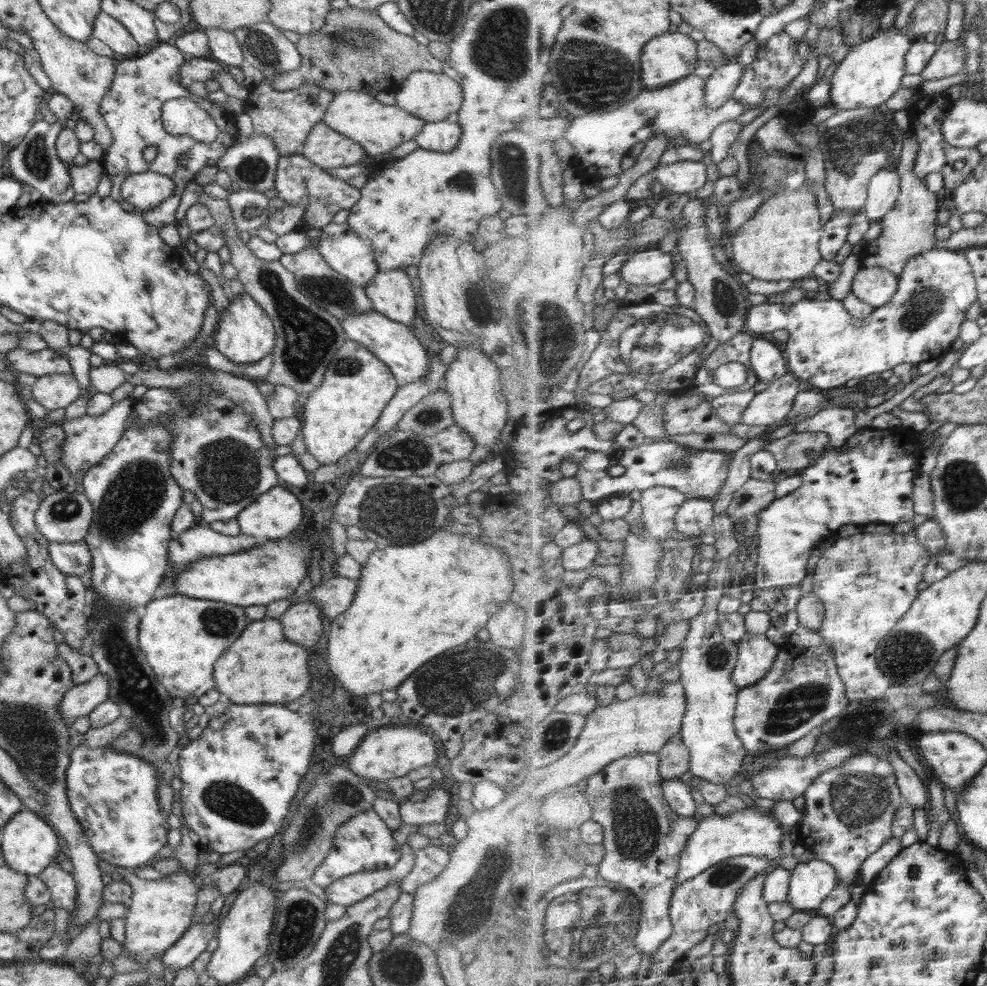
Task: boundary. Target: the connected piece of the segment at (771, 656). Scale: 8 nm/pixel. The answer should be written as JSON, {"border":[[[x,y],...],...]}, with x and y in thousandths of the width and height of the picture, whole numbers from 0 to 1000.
{"border":[[[759,641],[752,648],[750,665],[744,681],[746,694],[752,699],[770,692],[787,673],[790,654],[784,653],[776,643]]]}

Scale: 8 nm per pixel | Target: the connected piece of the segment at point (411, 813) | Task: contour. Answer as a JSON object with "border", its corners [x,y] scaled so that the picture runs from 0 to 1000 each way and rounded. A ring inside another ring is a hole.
{"border":[[[451,798],[436,801],[437,806],[429,812],[410,811],[404,814],[406,832],[417,838],[436,835],[450,835],[454,826],[454,815],[461,808],[455,808]]]}

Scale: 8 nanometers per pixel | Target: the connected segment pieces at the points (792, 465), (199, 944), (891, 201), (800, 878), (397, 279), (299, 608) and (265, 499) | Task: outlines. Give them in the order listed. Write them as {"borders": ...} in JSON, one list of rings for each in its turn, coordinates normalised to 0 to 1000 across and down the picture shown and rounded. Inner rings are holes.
{"borders":[[[[837,438],[802,439],[796,444],[782,447],[775,453],[776,457],[786,461],[789,470],[789,478],[797,480],[811,480],[812,476],[819,476],[841,456],[841,440]]],[[[195,937],[184,950],[172,962],[168,963],[162,973],[167,981],[172,984],[182,984],[193,981],[197,974],[209,965],[213,952],[220,950],[221,938],[214,937]]],[[[893,172],[880,187],[880,203],[877,219],[882,224],[893,224],[910,207],[913,198],[914,180],[911,172]]],[[[826,870],[802,881],[801,905],[797,915],[807,924],[832,922],[837,911],[848,903],[852,890],[848,879]]],[[[408,274],[382,275],[370,290],[378,314],[395,325],[415,331],[421,320],[421,301]]],[[[314,610],[294,614],[283,630],[286,632],[290,647],[310,657],[318,655],[328,643],[325,617]]],[[[280,492],[241,520],[246,542],[265,550],[294,546],[306,531],[304,507],[289,493]]]]}

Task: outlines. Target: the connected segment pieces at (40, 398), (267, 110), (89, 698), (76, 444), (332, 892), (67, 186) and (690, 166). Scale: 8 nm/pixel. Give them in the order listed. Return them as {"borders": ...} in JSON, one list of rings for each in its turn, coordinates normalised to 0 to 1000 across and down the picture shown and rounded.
{"borders":[[[[50,379],[37,382],[31,396],[32,404],[47,418],[67,415],[82,402],[83,398],[76,381],[72,379]]],[[[272,81],[253,88],[253,97],[248,102],[247,114],[253,118],[256,135],[242,137],[240,145],[254,141],[258,136],[270,137],[280,149],[284,158],[306,157],[307,146],[319,126],[326,123],[331,108],[337,102],[339,94],[318,84],[310,84],[298,91],[280,91]]],[[[99,682],[93,690],[71,697],[60,712],[59,722],[72,737],[79,726],[90,725],[94,718],[107,711],[110,702],[111,689]]],[[[134,404],[122,406],[118,408],[105,420],[101,422],[81,422],[75,426],[67,426],[60,429],[67,439],[67,450],[62,456],[63,470],[67,472],[67,476],[79,484],[79,480],[87,480],[93,473],[100,471],[103,465],[107,465],[116,452],[122,448],[124,440],[129,436],[130,431],[135,426],[137,420],[134,414]]],[[[413,855],[405,858],[405,861],[406,869],[398,879],[354,887],[330,899],[328,904],[332,909],[331,916],[353,920],[405,895],[415,885],[420,875],[420,864]]],[[[43,122],[36,123],[25,136],[18,148],[8,151],[6,162],[7,177],[20,184],[29,193],[39,193],[44,203],[49,206],[60,207],[74,204],[76,195],[72,188],[70,171],[58,157],[56,146],[63,131],[61,125],[53,125]]],[[[689,163],[681,167],[667,167],[667,186],[670,195],[695,197],[700,200],[717,185],[717,166],[707,163]]]]}

